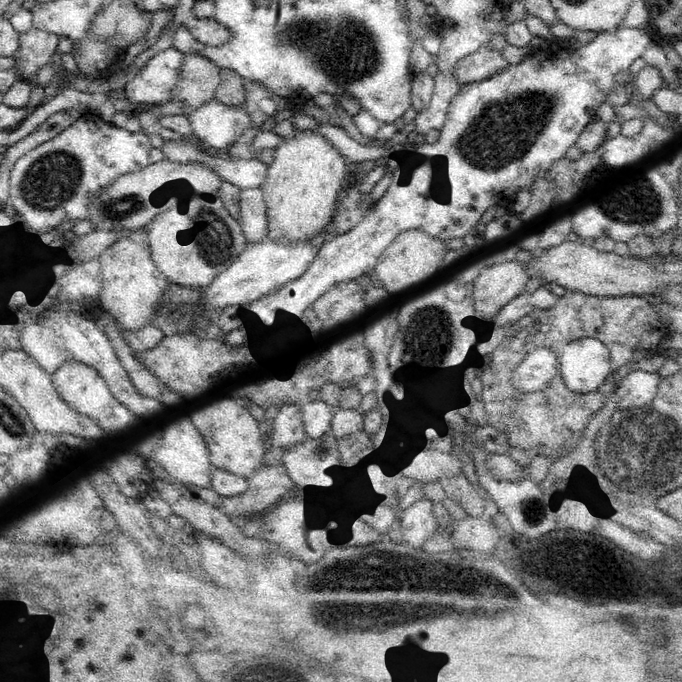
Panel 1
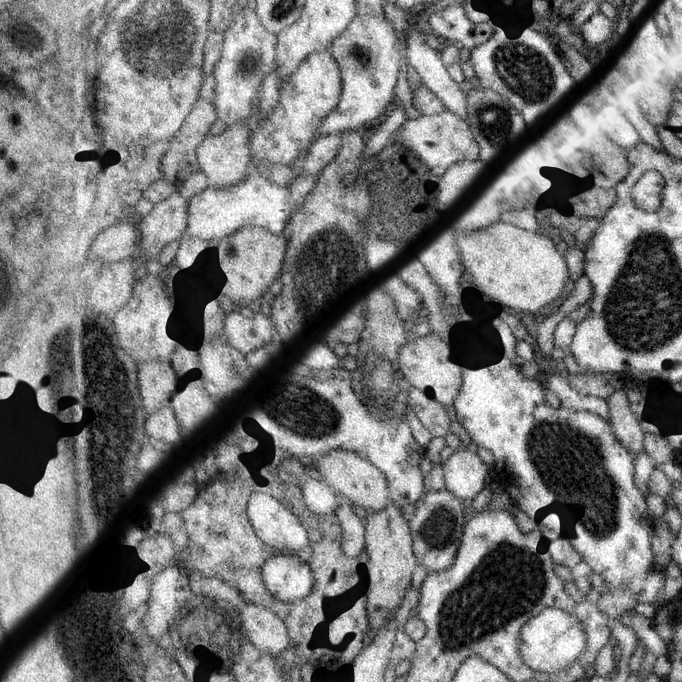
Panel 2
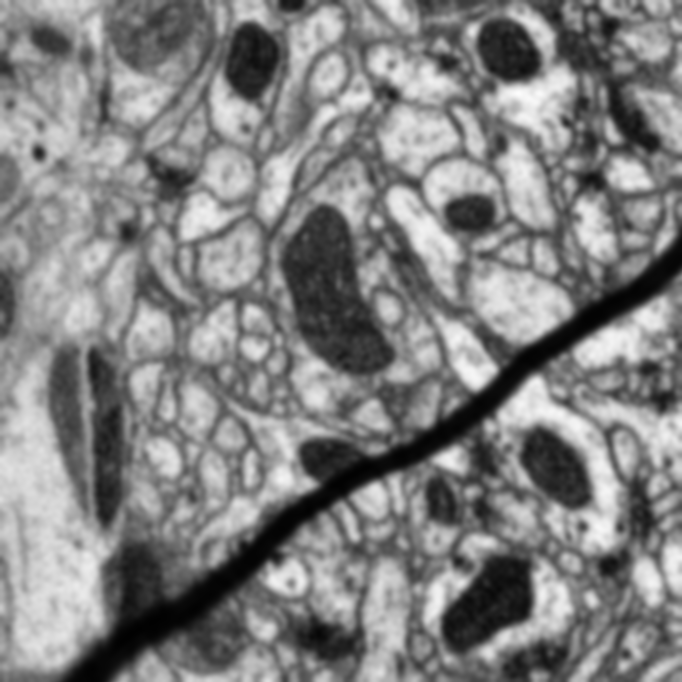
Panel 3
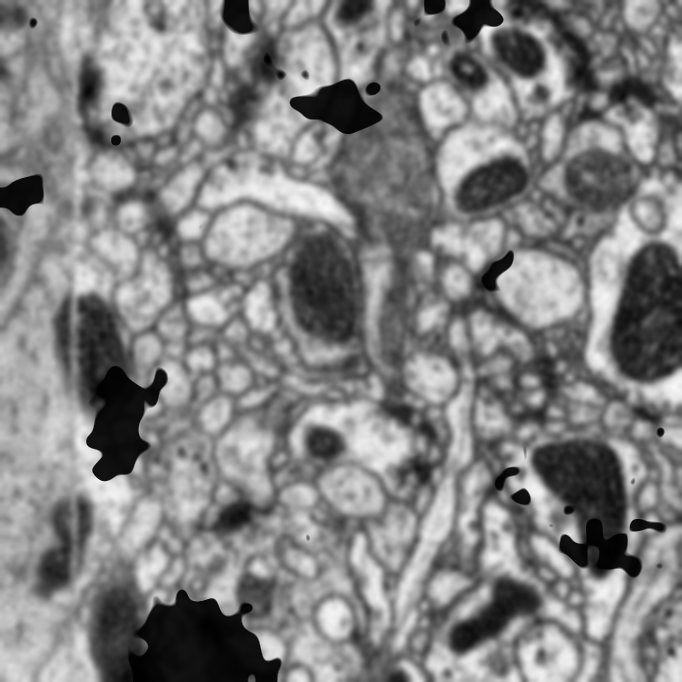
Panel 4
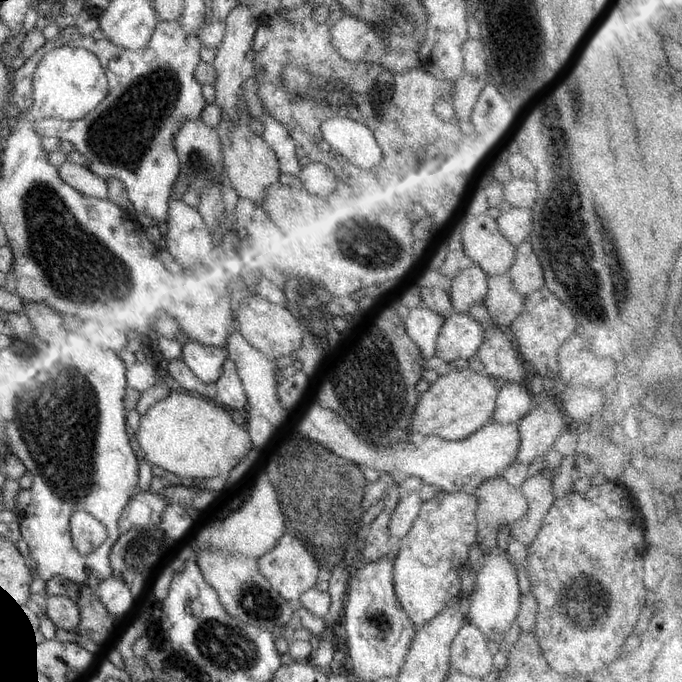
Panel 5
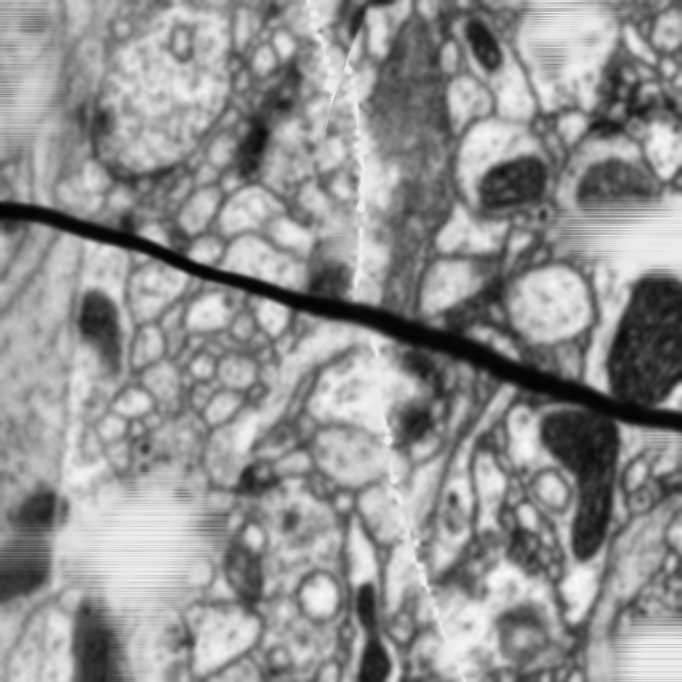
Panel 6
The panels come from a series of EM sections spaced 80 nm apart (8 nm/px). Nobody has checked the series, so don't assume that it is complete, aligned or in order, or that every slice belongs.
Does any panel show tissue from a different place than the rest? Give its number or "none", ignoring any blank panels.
none

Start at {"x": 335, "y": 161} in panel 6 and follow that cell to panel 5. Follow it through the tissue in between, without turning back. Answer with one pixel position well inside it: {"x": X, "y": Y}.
{"x": 407, "y": 507}

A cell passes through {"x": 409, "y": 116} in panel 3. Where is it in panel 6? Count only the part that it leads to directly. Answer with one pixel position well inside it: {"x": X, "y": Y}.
{"x": 466, "y": 100}

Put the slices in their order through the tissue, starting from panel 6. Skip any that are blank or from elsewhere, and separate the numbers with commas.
6, 4, 5, 2, 1, 3

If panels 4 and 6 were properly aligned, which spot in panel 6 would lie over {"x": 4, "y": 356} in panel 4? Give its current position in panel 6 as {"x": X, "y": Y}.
{"x": 4, "y": 342}

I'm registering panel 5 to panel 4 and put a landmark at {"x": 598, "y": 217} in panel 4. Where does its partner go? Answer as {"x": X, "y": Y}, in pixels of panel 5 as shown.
{"x": 138, "y": 518}

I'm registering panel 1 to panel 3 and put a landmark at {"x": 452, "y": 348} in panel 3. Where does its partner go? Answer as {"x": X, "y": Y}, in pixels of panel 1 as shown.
{"x": 343, "y": 269}

